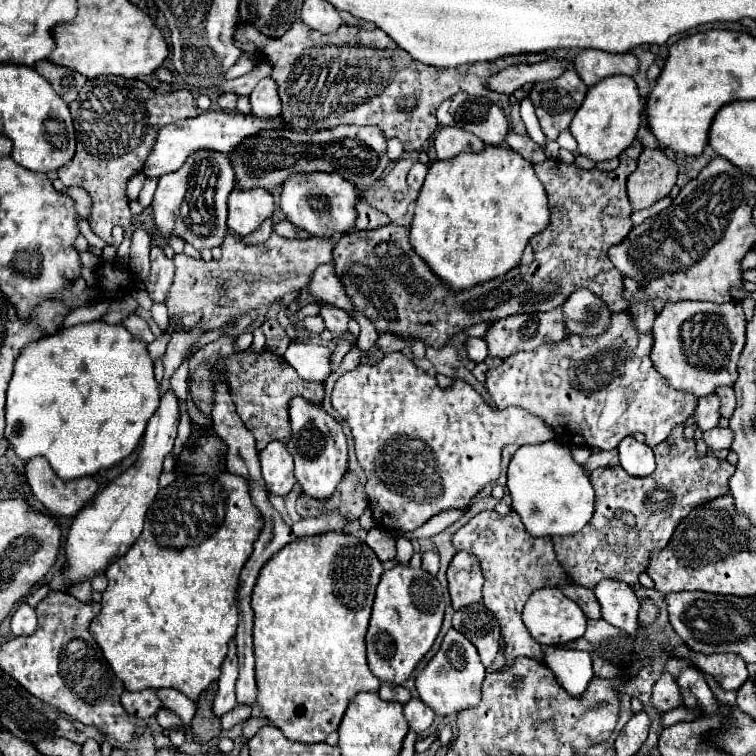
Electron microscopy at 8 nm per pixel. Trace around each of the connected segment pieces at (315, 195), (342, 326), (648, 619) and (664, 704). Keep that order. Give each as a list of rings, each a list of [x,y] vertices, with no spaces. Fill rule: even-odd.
[[[311,172],[311,174],[291,174],[289,180],[283,182],[279,192],[279,208],[287,216],[289,222],[293,222],[297,228],[307,230],[311,236],[331,238],[335,232],[343,234],[353,228],[355,220],[355,204],[359,200],[359,194],[353,184],[349,184],[345,178],[337,176],[335,172]]]
[[[321,302],[321,312],[319,312],[319,314],[321,314],[321,318],[325,320],[327,330],[335,336],[333,342],[337,342],[337,338],[339,338],[343,332],[347,332],[349,314],[343,312],[343,310],[339,310],[339,308],[333,306],[333,304],[327,304],[327,302]]]
[[[643,600],[643,606],[641,606],[641,620],[645,624],[651,624],[655,620],[655,614],[657,614],[657,606],[653,606],[651,600]]]
[[[663,670],[663,674],[659,676],[657,684],[655,684],[655,690],[653,690],[653,706],[661,712],[667,712],[667,710],[673,710],[673,708],[679,708],[683,698],[681,698],[681,690],[677,688],[677,682],[675,682],[675,676],[667,670]]]

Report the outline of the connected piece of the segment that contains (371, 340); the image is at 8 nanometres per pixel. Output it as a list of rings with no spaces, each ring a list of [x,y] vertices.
[[[353,314],[353,318],[359,322],[359,326],[361,326],[361,334],[359,334],[359,338],[357,338],[357,346],[361,348],[361,350],[369,350],[373,344],[375,344],[375,340],[377,340],[377,330],[373,328],[373,324],[369,322],[369,320],[365,320],[365,316],[361,316],[361,314]]]

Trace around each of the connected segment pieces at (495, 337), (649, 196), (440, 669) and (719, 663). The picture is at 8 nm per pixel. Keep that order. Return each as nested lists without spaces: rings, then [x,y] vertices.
[[[555,308],[555,310],[549,310],[549,312],[537,312],[537,314],[517,314],[517,316],[509,316],[509,318],[501,318],[501,320],[495,320],[489,330],[485,332],[483,340],[487,342],[487,348],[489,348],[489,354],[491,358],[509,358],[511,354],[515,352],[521,352],[521,350],[533,350],[541,344],[551,344],[551,342],[559,342],[567,336],[567,330],[565,330],[565,316],[563,316],[563,310],[561,308]]]
[[[645,148],[635,172],[627,180],[627,194],[633,210],[643,210],[665,198],[677,180],[677,164],[665,156],[663,148]]]
[[[449,630],[443,638],[441,648],[437,654],[427,662],[427,666],[419,672],[415,686],[419,692],[419,698],[435,710],[435,714],[447,716],[461,712],[465,708],[477,706],[481,700],[481,684],[485,678],[485,666],[479,660],[477,648],[457,630]]]
[[[681,644],[673,656],[691,656],[691,662],[697,664],[705,674],[713,676],[723,690],[739,690],[749,678],[745,662],[737,654],[693,654],[693,650]]]

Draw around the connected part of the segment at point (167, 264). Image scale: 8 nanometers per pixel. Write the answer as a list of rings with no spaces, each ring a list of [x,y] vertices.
[[[151,242],[151,272],[149,278],[145,280],[145,290],[149,292],[153,302],[165,302],[167,290],[173,284],[173,258],[167,258],[163,248],[155,246],[155,242]]]

